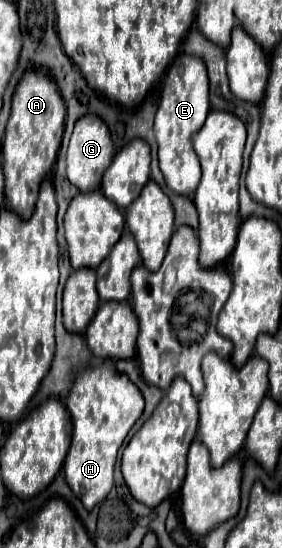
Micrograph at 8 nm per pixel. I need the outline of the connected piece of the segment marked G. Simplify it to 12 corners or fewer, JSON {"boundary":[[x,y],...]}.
{"boundary":[[92,113],[70,137],[66,171],[98,189],[114,157],[108,125]]}

